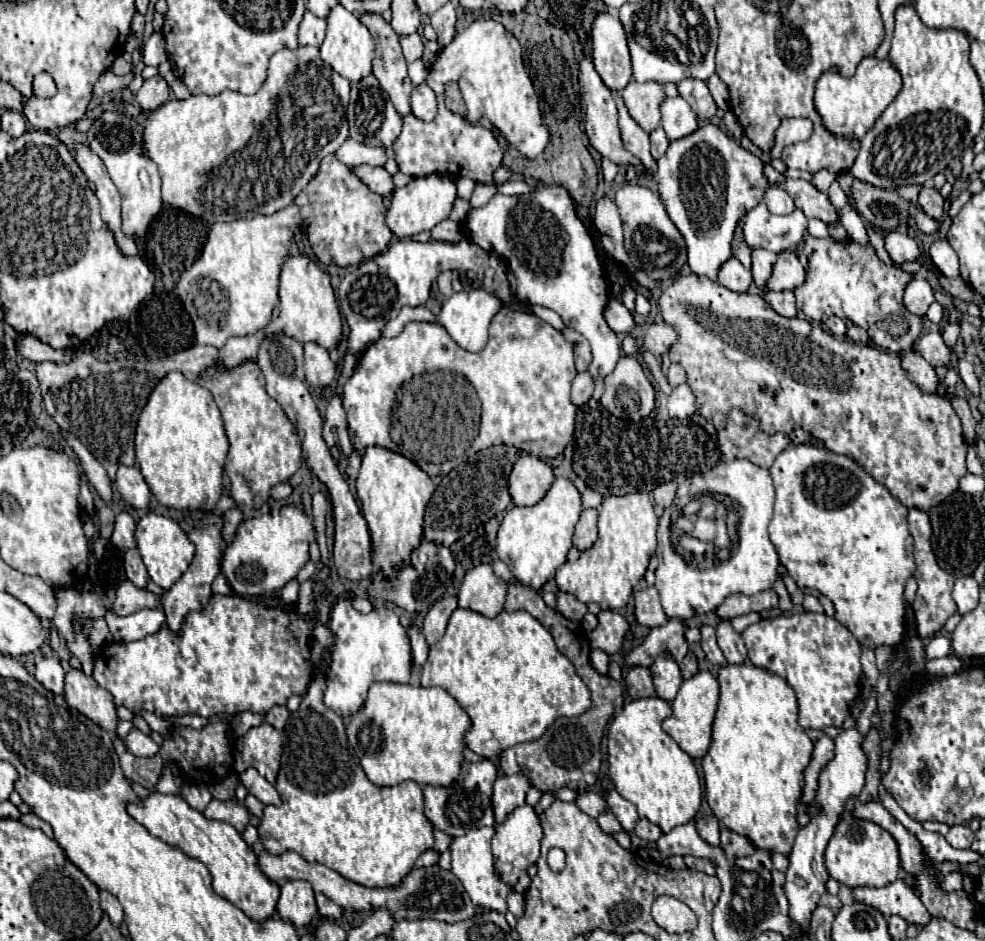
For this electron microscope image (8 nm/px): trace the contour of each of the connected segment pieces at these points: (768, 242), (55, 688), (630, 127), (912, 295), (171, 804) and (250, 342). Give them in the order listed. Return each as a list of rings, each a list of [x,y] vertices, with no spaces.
[[[759,203],[745,215],[743,235],[751,249],[769,249],[781,253],[793,249],[803,241],[807,231],[807,217],[801,209],[791,215],[773,215],[765,203]]]
[[[47,657],[41,659],[35,667],[35,677],[39,683],[43,683],[45,689],[53,691],[55,695],[63,695],[63,681],[65,681],[65,671],[59,663],[57,657]]]
[[[615,95],[617,101],[617,109],[619,109],[619,133],[621,133],[621,141],[625,145],[625,149],[629,153],[633,153],[633,157],[639,159],[639,163],[643,165],[643,169],[647,173],[655,173],[657,171],[657,163],[649,153],[649,135],[629,117],[629,111],[621,99],[621,95]]]
[[[913,279],[907,289],[905,289],[905,295],[903,295],[903,305],[907,311],[919,315],[919,317],[925,317],[927,313],[927,307],[935,301],[933,297],[933,289],[929,287],[929,283],[925,279]]]
[[[151,793],[141,803],[129,803],[127,811],[133,819],[137,819],[153,837],[165,841],[167,845],[179,847],[185,855],[201,861],[213,875],[213,889],[217,895],[229,899],[237,905],[249,919],[261,923],[271,919],[279,901],[279,885],[271,881],[259,869],[259,861],[255,851],[245,843],[243,835],[221,821],[205,819],[203,813],[191,809],[181,797],[177,795],[161,795]]]
[[[263,331],[253,333],[253,335],[245,335],[245,337],[231,337],[225,343],[225,347],[219,349],[217,361],[223,363],[225,367],[235,367],[235,365],[239,365],[243,361],[257,359],[261,339],[263,339]]]

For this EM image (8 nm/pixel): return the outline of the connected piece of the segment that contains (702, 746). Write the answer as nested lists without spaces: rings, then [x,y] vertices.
[[[699,671],[691,679],[683,681],[675,701],[671,703],[673,715],[669,719],[665,719],[663,729],[693,759],[703,757],[707,753],[709,745],[711,745],[711,725],[713,725],[713,717],[715,717],[715,711],[717,711],[717,701],[719,701],[717,677],[711,671]]]

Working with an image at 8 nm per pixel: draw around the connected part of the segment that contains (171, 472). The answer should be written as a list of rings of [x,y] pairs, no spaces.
[[[169,373],[165,379],[161,379],[139,417],[135,433],[135,453],[147,485],[161,505],[181,511],[211,511],[217,505],[223,493],[223,469],[229,453],[229,441],[225,437],[225,425],[219,407],[205,387],[187,381],[181,373]]]

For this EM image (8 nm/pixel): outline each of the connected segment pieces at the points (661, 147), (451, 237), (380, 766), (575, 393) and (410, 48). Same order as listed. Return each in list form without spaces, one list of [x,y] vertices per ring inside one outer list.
[[[661,127],[655,129],[655,131],[651,133],[651,153],[653,153],[653,157],[659,159],[659,157],[665,153],[667,145],[669,145],[669,139],[667,139],[665,131],[663,131]]]
[[[445,219],[431,229],[431,237],[437,239],[437,241],[451,241],[453,243],[453,241],[463,239],[463,231],[461,231],[459,223],[455,223],[451,219]]]
[[[375,683],[369,689],[369,697],[365,707],[355,713],[347,725],[349,745],[361,761],[371,783],[381,787],[393,787],[407,779],[423,785],[449,787],[461,771],[465,761],[465,733],[469,731],[471,721],[469,715],[459,707],[459,703],[441,687],[415,687],[415,685],[399,685],[399,683]]]
[[[579,373],[571,387],[573,405],[577,405],[577,407],[585,405],[591,399],[591,393],[593,393],[593,377],[589,373]]]
[[[411,33],[401,37],[401,47],[403,47],[403,55],[407,59],[407,63],[421,59],[423,55],[423,37],[419,33]]]

